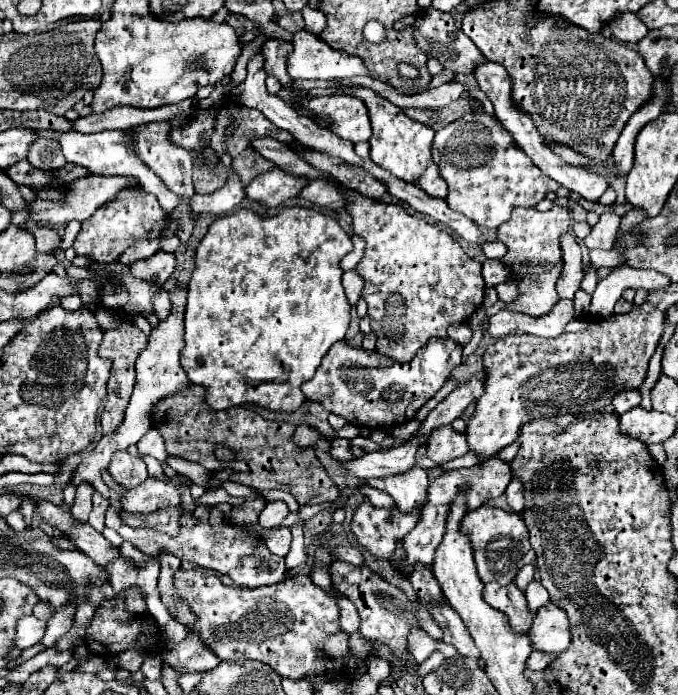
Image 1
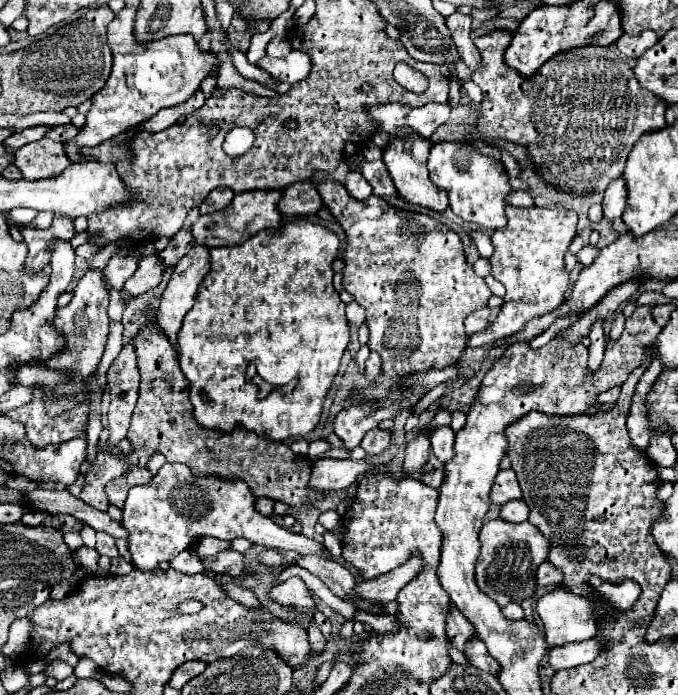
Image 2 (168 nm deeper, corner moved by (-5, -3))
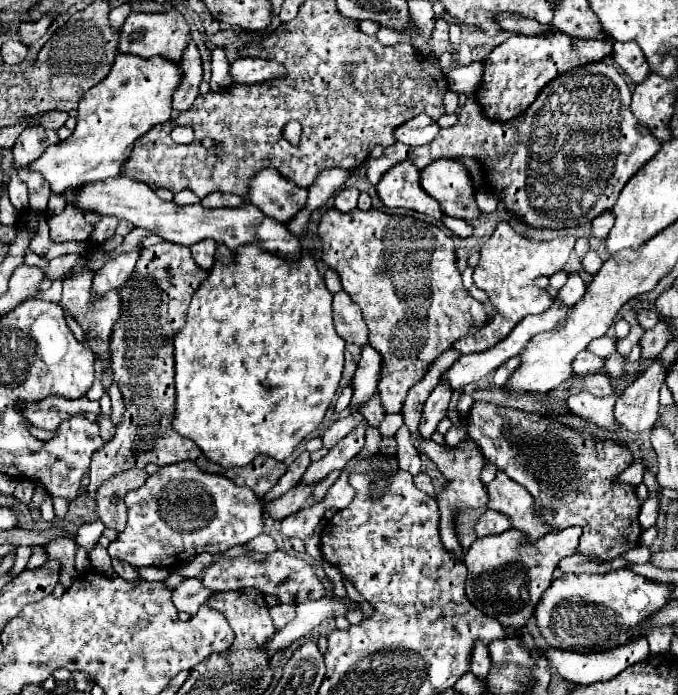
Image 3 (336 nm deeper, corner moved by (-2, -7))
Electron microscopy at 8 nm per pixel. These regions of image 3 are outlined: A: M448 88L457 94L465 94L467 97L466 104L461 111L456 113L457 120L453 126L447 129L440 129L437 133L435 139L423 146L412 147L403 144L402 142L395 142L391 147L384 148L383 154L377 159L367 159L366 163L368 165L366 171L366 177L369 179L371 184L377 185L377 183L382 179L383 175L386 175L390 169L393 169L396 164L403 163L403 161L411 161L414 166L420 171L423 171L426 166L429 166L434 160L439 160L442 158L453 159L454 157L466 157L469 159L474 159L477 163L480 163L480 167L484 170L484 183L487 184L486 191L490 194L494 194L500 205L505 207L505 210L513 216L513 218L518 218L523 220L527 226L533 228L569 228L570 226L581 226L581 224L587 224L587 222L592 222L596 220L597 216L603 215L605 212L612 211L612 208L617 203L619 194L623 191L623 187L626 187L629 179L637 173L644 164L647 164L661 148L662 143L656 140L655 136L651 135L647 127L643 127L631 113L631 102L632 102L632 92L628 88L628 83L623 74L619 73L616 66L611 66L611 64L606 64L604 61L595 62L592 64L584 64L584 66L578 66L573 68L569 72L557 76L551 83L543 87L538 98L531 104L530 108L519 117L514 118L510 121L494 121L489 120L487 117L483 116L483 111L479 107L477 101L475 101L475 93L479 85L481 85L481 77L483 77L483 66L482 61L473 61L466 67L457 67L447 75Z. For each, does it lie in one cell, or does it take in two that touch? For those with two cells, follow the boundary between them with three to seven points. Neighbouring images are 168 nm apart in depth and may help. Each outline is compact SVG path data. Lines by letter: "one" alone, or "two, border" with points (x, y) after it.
A: one

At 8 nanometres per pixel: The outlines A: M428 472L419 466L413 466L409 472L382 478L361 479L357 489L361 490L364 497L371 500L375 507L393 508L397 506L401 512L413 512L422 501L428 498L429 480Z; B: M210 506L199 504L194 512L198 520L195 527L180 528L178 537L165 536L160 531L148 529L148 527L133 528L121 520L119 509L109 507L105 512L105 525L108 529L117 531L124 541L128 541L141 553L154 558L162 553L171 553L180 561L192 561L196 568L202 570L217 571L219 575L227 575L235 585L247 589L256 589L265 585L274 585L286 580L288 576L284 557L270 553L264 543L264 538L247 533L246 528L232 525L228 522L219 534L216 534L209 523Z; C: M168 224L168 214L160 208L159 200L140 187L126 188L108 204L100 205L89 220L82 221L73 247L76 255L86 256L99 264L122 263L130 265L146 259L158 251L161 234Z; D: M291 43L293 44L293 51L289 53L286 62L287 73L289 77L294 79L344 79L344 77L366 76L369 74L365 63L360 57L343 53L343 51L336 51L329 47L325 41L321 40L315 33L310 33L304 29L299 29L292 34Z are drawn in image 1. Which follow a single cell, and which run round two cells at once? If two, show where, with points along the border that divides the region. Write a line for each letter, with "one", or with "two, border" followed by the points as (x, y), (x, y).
A: two, border (358, 488), (362, 485), (368, 485), (382, 490), (392, 498), (396, 505)
B: one
C: two, border (160, 239), (136, 240), (118, 257), (118, 261)
D: one

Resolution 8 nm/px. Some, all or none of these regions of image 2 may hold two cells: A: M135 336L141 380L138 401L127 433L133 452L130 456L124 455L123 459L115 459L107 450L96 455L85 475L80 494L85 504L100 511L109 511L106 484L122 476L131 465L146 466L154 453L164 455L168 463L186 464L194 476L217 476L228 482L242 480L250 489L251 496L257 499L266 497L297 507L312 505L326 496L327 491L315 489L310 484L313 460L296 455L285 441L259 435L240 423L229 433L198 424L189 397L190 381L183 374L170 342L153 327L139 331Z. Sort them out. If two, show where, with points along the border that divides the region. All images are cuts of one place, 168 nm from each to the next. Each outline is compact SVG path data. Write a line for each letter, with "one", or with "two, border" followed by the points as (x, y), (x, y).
A: one

